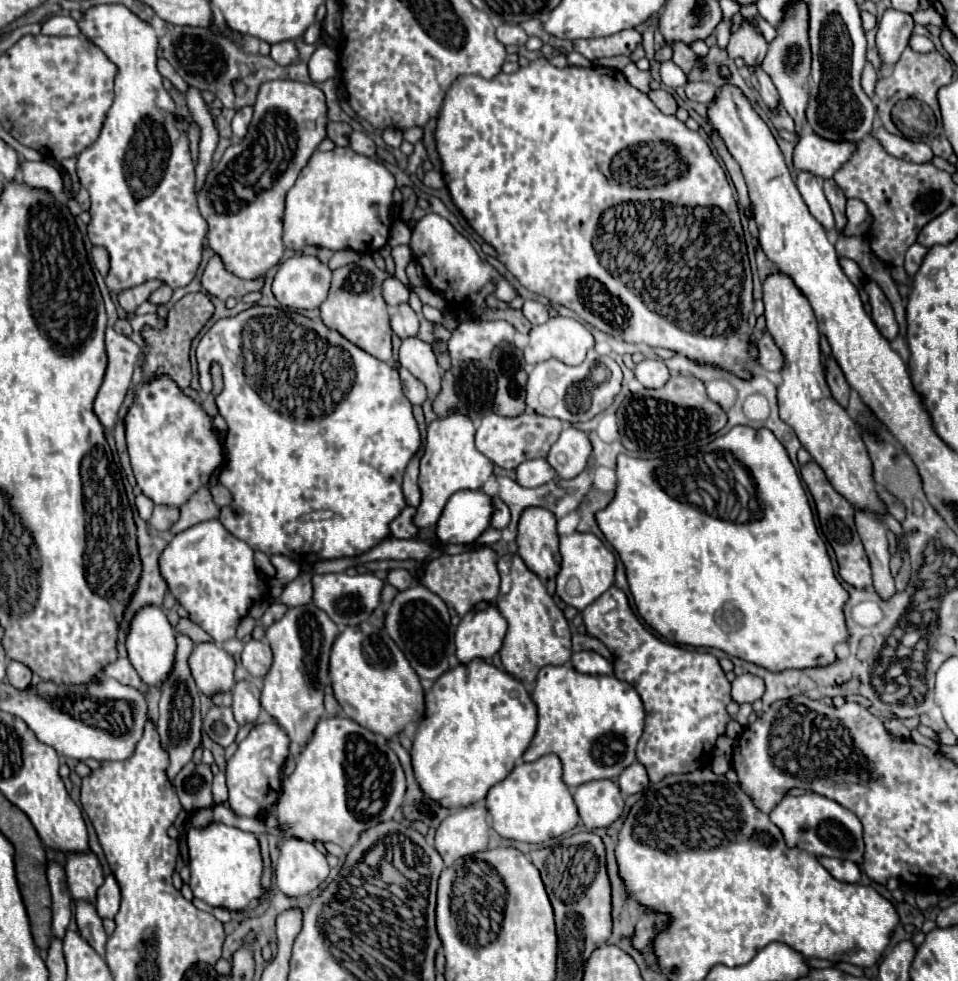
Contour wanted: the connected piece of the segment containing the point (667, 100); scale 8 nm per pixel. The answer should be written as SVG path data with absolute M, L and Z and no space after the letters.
M664 89L650 91L650 93L648 93L648 97L650 97L650 99L652 99L652 103L654 103L662 113L666 113L666 115L674 115L674 113L676 113L676 109L678 109L676 99L674 99L668 91L664 91Z

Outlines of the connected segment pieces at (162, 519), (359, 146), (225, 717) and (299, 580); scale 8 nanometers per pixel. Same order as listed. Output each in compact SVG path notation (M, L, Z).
M156 505L154 513L150 517L150 525L156 531L168 531L170 525L174 525L174 521L178 521L178 509L176 507L166 507L166 505Z
M352 133L350 135L350 149L364 155L364 157L376 157L376 145L366 133Z
M210 707L204 719L204 731L212 741L222 747L228 747L230 743L234 743L238 729L240 725L234 721L230 707Z
M302 571L290 585L286 585L284 593L276 599L288 607L306 605L312 601L312 571Z

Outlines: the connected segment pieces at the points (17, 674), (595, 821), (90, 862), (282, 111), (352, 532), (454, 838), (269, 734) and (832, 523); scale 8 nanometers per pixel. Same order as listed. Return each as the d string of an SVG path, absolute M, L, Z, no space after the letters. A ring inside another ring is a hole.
M10 661L8 663L8 679L14 687L18 689L26 689L30 685L30 679L32 679L32 671L22 665L20 661Z
M608 779L580 785L574 791L574 803L578 807L582 823L590 831L612 825L624 809L624 799L618 785Z
M92 851L86 853L66 853L66 877L68 889L74 899L94 901L98 887L104 881L102 865Z
M268 81L258 91L248 135L228 147L198 191L198 209L210 225L208 245L240 279L258 279L284 253L284 197L318 143L326 137L326 99L312 83Z
M250 307L236 317L220 319L216 321L200 339L196 347L198 357L198 371L200 371L200 387L202 391L212 391L212 375L210 375L210 363L218 361L224 375L224 389L220 395L216 395L216 405L220 409L220 415L228 423L228 433L224 439L224 451L226 461L220 467L218 479L220 483L232 493L234 501L228 507L220 509L220 523L238 539L246 541L254 551L262 551L266 555L286 555L292 561L298 563L316 563L316 559L340 559L340 557L354 557L370 551L380 541L390 537L390 521L400 515L400 511L406 507L404 495L402 495L402 475L412 459L412 455L420 447L420 433L418 425L412 415L412 405L406 401L402 393L402 383L398 377L398 371L392 363L384 363L366 351L352 345L348 339L344 339L338 331L328 329L320 319L308 319L302 313L296 313L292 309L276 309L276 307Z
M484 803L460 807L436 829L436 851L450 867L456 859L488 849L488 809Z
M276 723L256 725L248 737L238 743L236 753L226 763L226 785L228 785L228 805L236 817L258 817L270 813L278 801L282 785L282 765L288 757L290 739L286 731Z
M812 461L812 463L806 463L800 467L800 475L804 479L804 483L808 485L812 497L814 497L814 503L816 503L816 513L818 513L818 521L820 521L820 529L824 533L824 537L828 539L828 543L832 545L834 553L836 553L836 561L838 561L838 573L840 577L856 587L856 589L864 589L864 581L866 581L866 589L872 587L872 571L870 571L870 561L866 559L864 561L864 547L862 547L862 541L856 533L856 525L854 525L854 509L852 505L840 495L834 491L834 487L830 485L830 481L826 479L824 471Z

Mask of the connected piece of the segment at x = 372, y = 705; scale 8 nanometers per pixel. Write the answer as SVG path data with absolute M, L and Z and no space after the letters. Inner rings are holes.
M370 623L346 627L338 633L330 651L328 673L334 697L346 717L386 739L398 735L408 721L416 721L424 711L424 693L418 675L390 635Z

